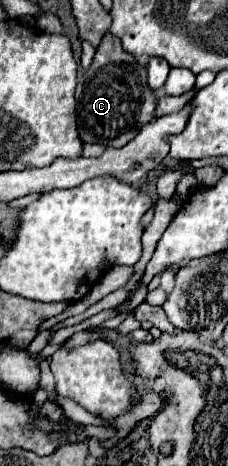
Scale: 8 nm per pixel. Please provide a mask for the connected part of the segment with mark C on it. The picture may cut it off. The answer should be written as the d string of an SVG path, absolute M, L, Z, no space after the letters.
M105 33L95 51L95 59L77 83L77 125L85 143L103 143L109 147L127 145L139 131L155 119L157 95L147 85L147 67L139 65L135 55L121 47L121 41Z

